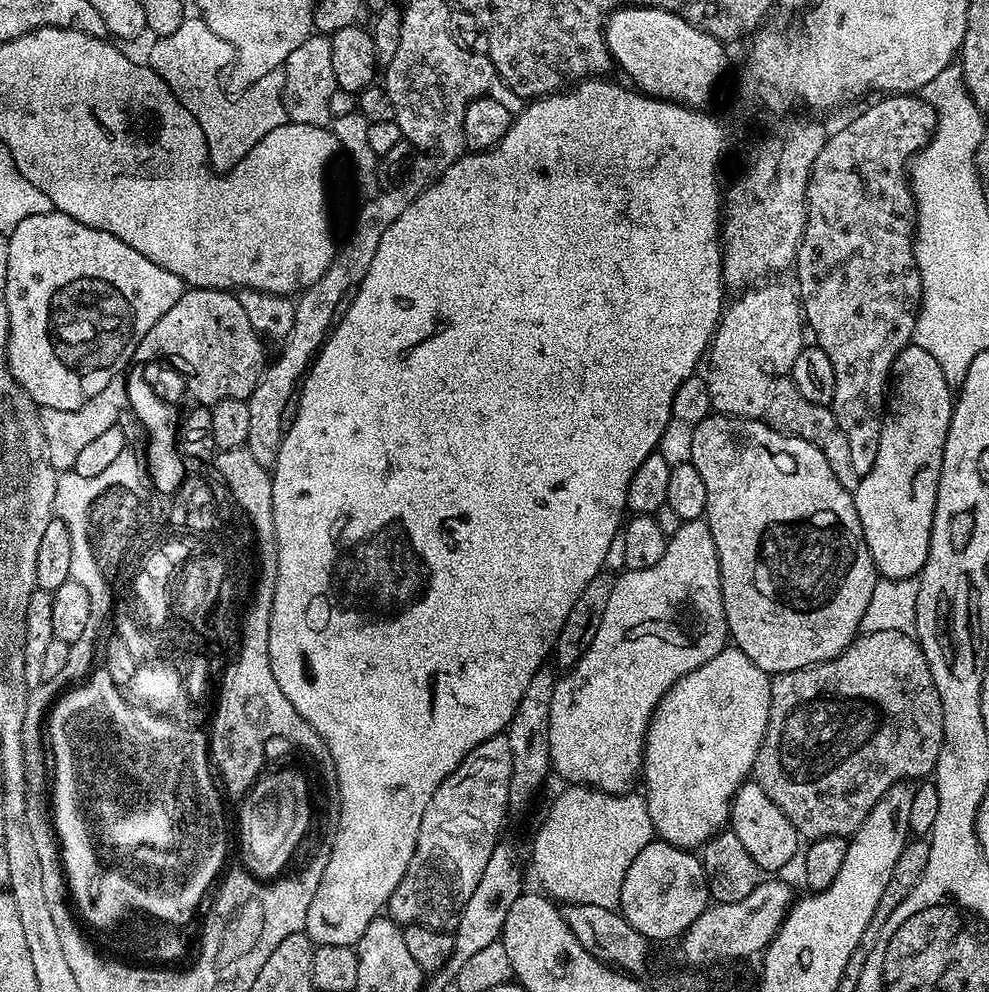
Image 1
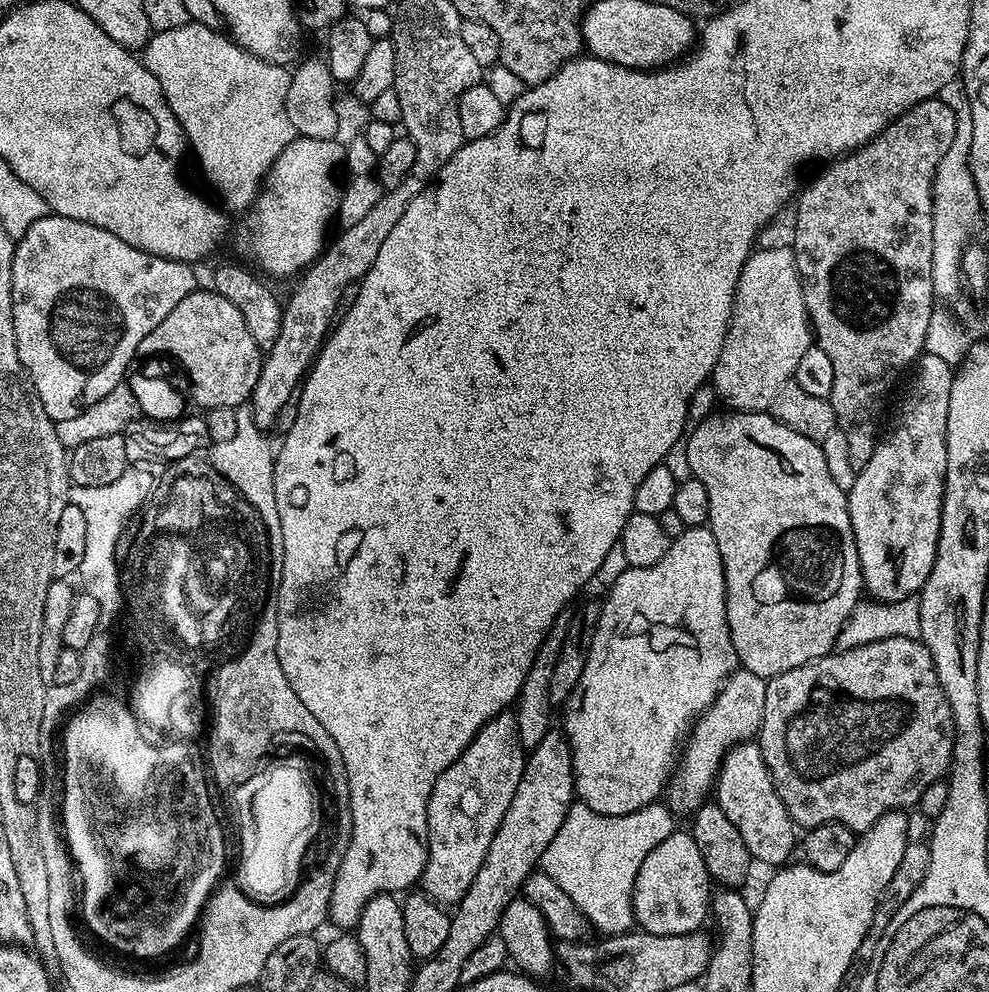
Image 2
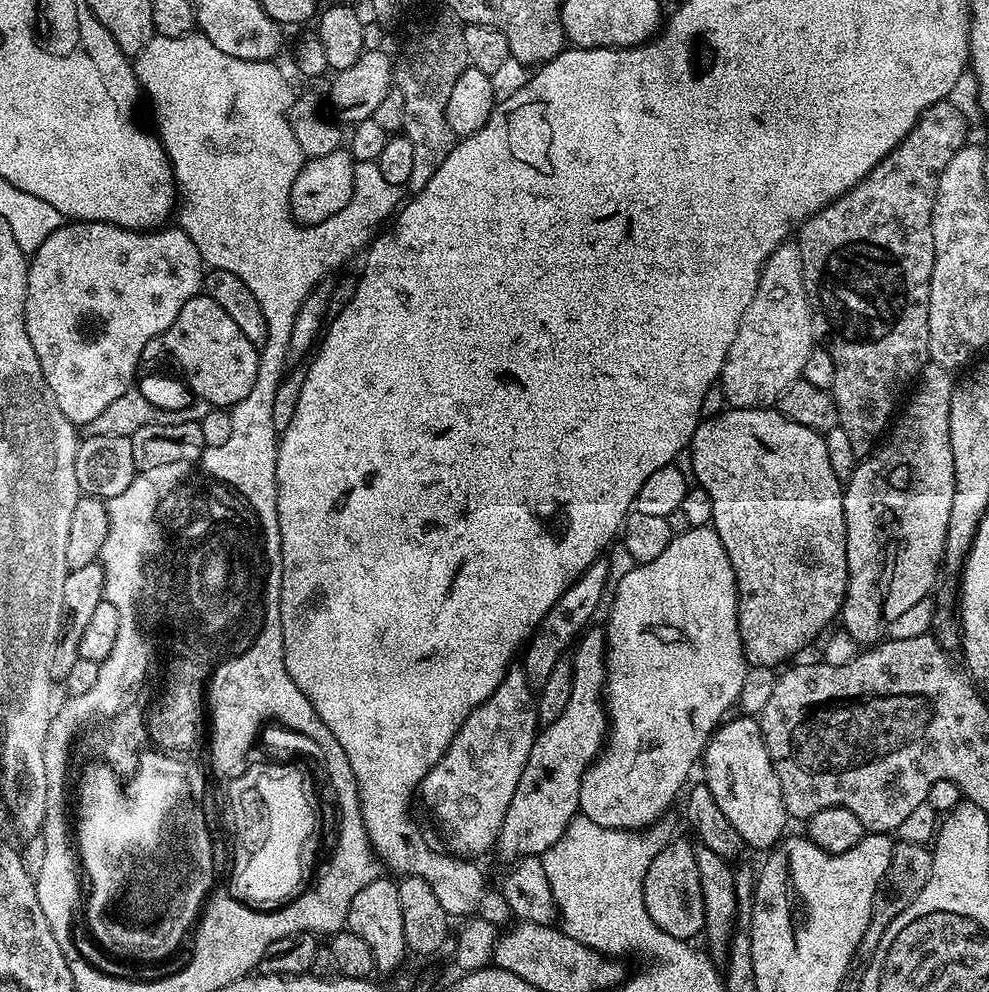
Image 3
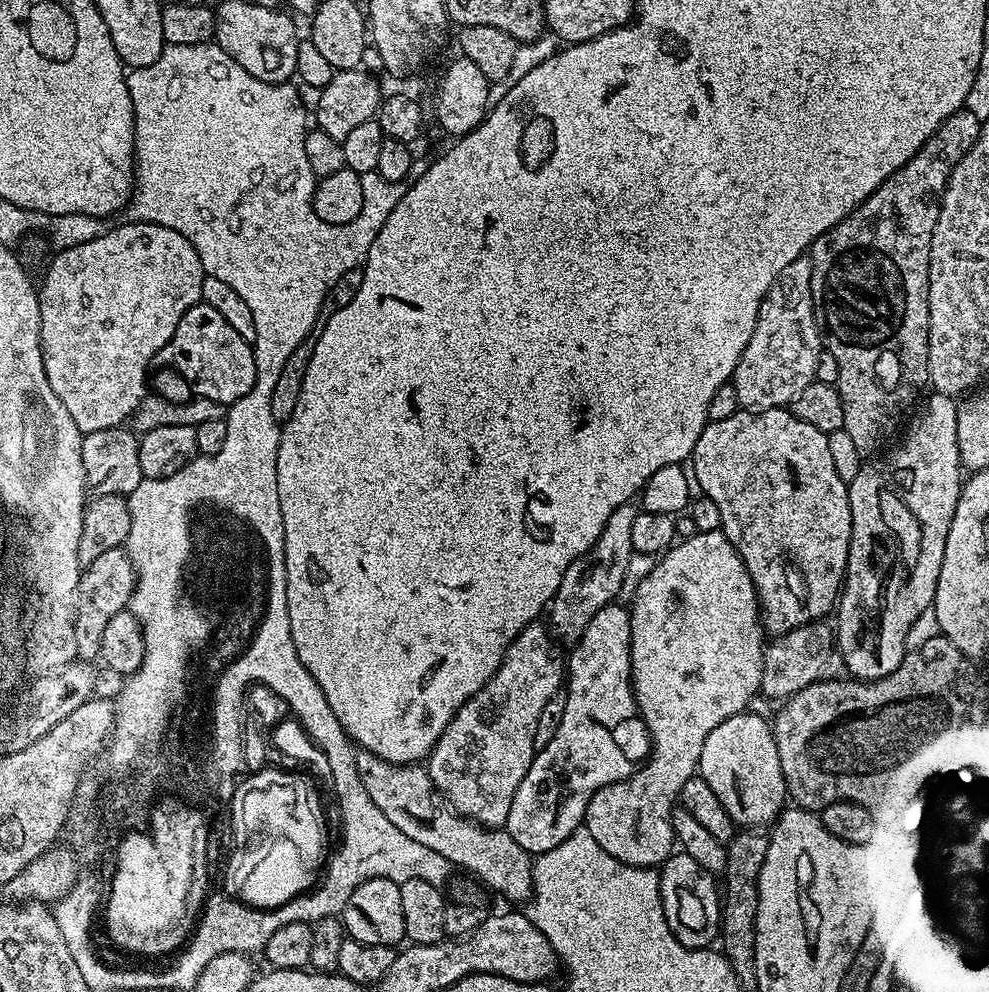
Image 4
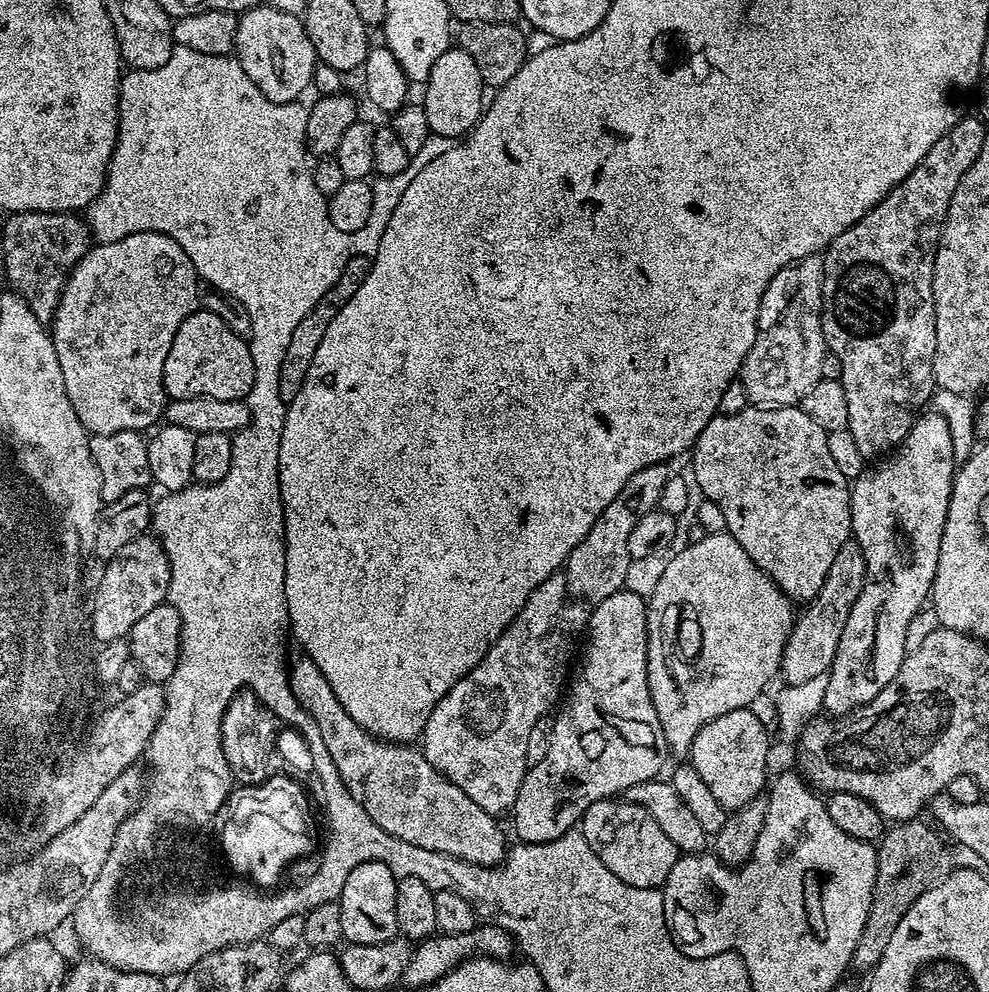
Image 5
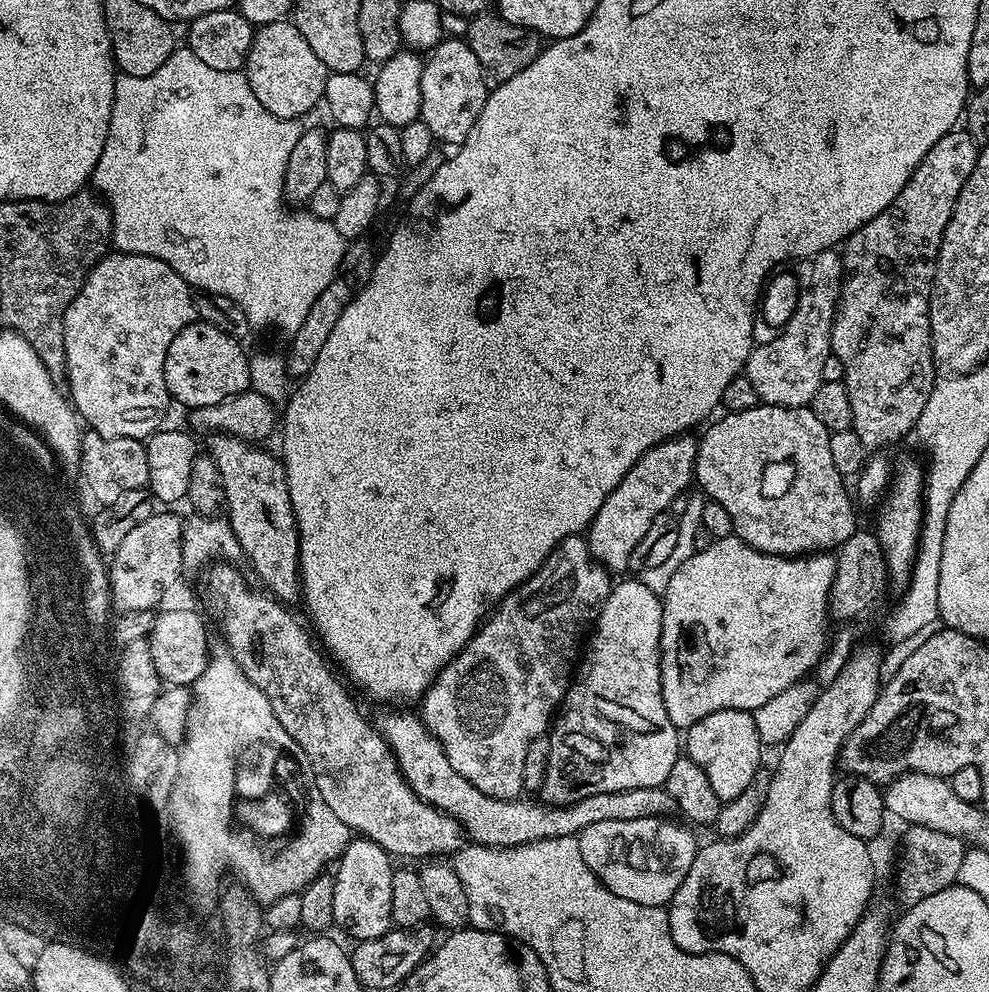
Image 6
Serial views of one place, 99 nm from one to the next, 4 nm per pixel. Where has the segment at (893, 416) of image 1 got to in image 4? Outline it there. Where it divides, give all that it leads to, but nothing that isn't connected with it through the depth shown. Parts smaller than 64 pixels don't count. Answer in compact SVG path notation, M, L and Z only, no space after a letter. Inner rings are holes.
M933 391L931 393L932 397L929 398L928 401L925 402L924 405L921 403L919 405L920 413L917 414L916 417L913 415L911 417L912 425L909 426L908 429L905 427L903 429L902 435L899 437L900 445L897 448L889 447L887 451L888 453L885 456L877 455L875 458L877 460L872 460L869 462L861 463L860 469L858 470L858 474L852 479L851 484L848 485L848 501L850 502L850 514L852 515L852 537L850 538L850 550L848 551L848 570L844 573L844 582L842 585L842 591L838 597L838 603L834 609L834 617L836 616L836 620L834 619L834 644L838 649L838 656L840 652L840 656L844 659L844 664L848 667L847 675L849 677L855 678L857 680L877 680L882 676L889 676L894 669L896 669L902 661L904 661L906 655L906 649L904 647L904 643L906 642L906 634L910 630L910 626L914 622L914 618L918 618L918 614L922 610L926 610L927 608L933 607L935 598L936 598L936 583L938 582L938 574L940 573L940 567L942 566L942 554L946 550L946 534L950 530L950 522L954 518L954 510L958 506L958 498L960 497L960 489L962 487L962 475L960 476L960 472L962 473L962 465L960 463L960 455L958 454L958 414L956 413L956 409L958 407L957 401L953 399L951 396L947 396L946 394L942 394L941 392Z

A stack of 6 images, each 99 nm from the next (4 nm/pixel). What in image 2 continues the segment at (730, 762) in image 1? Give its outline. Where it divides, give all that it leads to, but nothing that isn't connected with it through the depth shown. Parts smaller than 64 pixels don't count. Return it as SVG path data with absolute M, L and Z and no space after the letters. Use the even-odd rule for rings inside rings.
M737 670L729 676L711 706L696 719L688 739L682 745L678 763L666 789L666 803L673 813L695 813L696 809L709 799L720 774L724 755L728 753L728 749L751 741L759 733L765 706L765 677L743 670Z

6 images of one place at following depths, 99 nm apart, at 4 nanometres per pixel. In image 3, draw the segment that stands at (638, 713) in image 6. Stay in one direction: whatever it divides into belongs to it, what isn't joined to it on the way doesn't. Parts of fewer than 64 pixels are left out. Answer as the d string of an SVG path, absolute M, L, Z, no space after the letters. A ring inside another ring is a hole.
M592 626L581 635L576 641L574 649L571 651L570 659L572 662L572 673L574 674L574 690L570 690L570 702L566 702L566 710L562 710L562 715L554 718L552 724L543 725L536 732L536 741L532 744L530 750L530 758L526 762L526 766L522 770L522 778L518 778L518 790L514 790L514 799L510 801L510 810L506 810L506 818L502 822L502 830L500 831L500 839L498 841L498 852L504 856L512 856L511 858L519 858L521 856L539 856L543 857L546 850L550 850L550 846L554 846L554 842L558 842L558 838L562 838L562 834L566 830L566 826L570 826L570 822L580 811L580 787L582 786L582 778L587 768L592 765L592 761L600 755L605 743L606 733L608 730L608 714L604 698L604 657L606 655L606 632L603 627L596 628Z

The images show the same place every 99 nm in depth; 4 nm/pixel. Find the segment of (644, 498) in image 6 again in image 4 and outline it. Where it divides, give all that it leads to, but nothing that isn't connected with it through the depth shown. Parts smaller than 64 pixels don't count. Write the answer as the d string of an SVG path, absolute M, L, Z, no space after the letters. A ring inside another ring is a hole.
M629 502L618 506L614 514L602 526L602 534L598 534L598 542L586 550L562 574L562 582L554 594L552 603L547 609L547 623L550 631L561 645L571 646L582 638L582 630L590 626L590 618L602 610L602 606L613 603L620 596L622 574L626 574L626 562L632 557L632 543L630 542L630 529L634 526L638 508L635 503Z

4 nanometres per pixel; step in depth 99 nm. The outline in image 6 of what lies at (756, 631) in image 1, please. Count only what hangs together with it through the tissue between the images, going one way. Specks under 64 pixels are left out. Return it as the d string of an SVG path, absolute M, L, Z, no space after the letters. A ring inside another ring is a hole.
M761 402L750 410L728 412L724 414L721 420L715 420L716 419L713 419L711 423L703 429L703 431L705 430L704 437L701 435L696 445L696 471L694 473L694 480L697 485L700 483L701 489L699 488L699 491L703 493L707 499L718 502L718 506L722 506L728 511L732 519L733 533L735 533L739 539L743 540L745 544L749 544L751 548L757 548L759 552L765 552L771 556L798 557L805 554L824 554L829 550L839 549L840 545L846 542L846 538L850 538L850 534L854 534L858 531L856 512L852 509L854 500L850 495L849 485L848 488L844 485L847 484L846 478L842 474L838 474L838 470L835 468L830 455L829 430L826 426L822 426L822 422L818 422L818 418L813 414L811 407L783 408L777 404Z

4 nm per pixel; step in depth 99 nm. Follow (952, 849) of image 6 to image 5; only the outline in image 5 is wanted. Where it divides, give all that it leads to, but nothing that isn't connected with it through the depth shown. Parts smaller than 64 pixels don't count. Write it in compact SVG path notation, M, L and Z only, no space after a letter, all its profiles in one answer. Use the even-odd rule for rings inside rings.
M917 818L893 823L879 841L870 914L866 918L866 926L862 926L862 938L858 938L852 959L855 971L871 973L882 954L886 954L890 937L894 930L898 930L898 922L902 922L906 910L910 910L918 897L938 886L938 882L945 880L953 870L949 845L940 841L941 833L931 823L923 824L922 821Z

